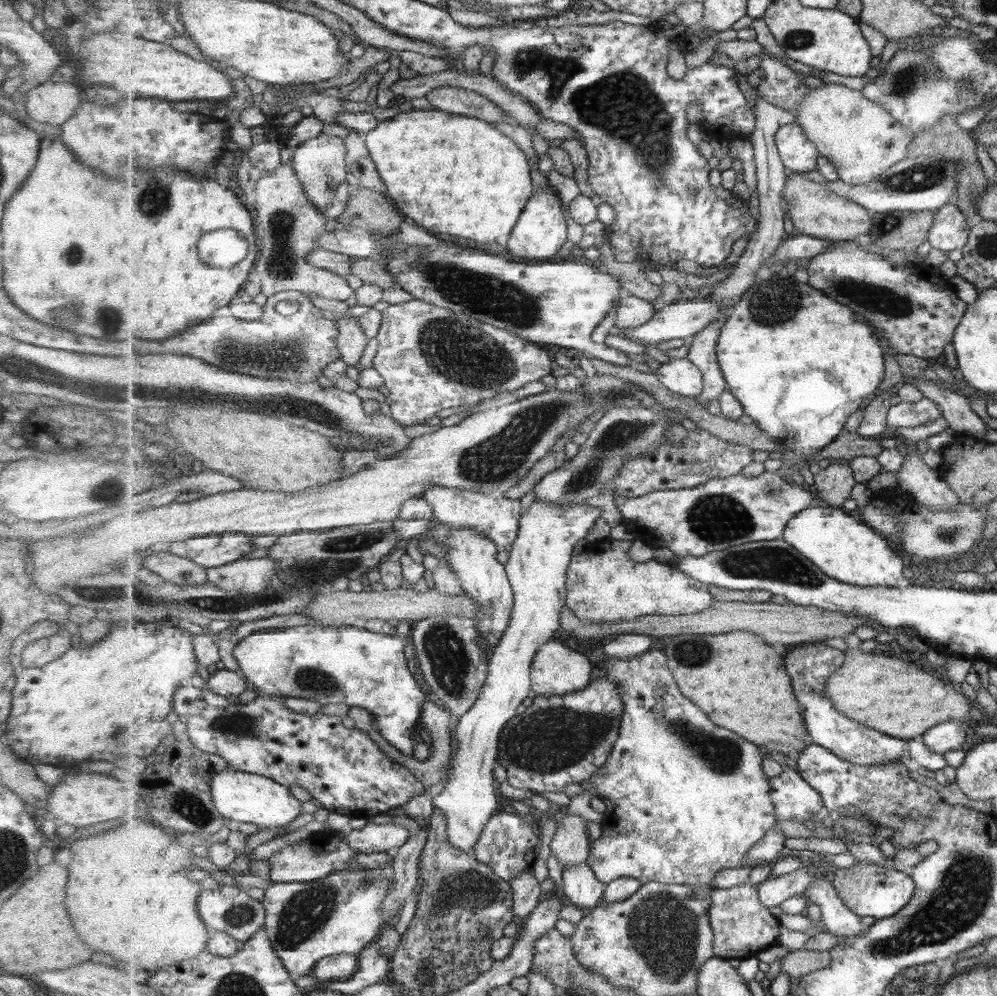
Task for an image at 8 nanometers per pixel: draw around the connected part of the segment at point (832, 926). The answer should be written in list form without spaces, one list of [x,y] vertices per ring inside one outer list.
[[[819,878],[819,882],[815,882],[805,896],[811,902],[819,904],[827,932],[841,938],[861,936],[869,929],[863,924],[861,916],[845,905],[831,878]]]

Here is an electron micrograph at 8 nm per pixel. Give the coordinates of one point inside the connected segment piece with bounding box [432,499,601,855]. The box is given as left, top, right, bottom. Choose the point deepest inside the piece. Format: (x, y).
(538, 565)

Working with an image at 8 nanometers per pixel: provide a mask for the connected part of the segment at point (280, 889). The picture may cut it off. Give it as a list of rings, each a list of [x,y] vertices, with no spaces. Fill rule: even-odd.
[[[375,868],[368,870],[343,870],[343,872],[335,872],[335,875],[327,876],[327,879],[323,878],[320,880],[313,880],[311,882],[272,882],[272,886],[265,891],[265,898],[262,904],[266,907],[266,932],[270,934],[271,943],[274,946],[275,953],[278,954],[279,959],[286,966],[290,974],[296,978],[299,976],[309,976],[311,972],[314,972],[317,964],[323,961],[325,958],[341,955],[341,954],[359,954],[369,944],[373,944],[377,941],[381,935],[382,930],[386,929],[388,926],[394,923],[396,917],[393,921],[385,921],[383,916],[377,911],[379,907],[383,904],[383,900],[389,893],[389,888],[393,885],[393,879],[391,878],[391,870],[385,868]]]

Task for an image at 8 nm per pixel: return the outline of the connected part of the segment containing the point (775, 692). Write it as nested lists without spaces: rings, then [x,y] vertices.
[[[737,631],[723,634],[681,634],[669,637],[664,651],[669,657],[673,678],[685,696],[691,696],[715,724],[723,724],[739,736],[769,748],[770,752],[781,752],[787,757],[797,757],[802,750],[813,744],[807,732],[802,705],[794,692],[792,676],[786,668],[780,648],[767,644],[762,637],[752,632]]]

